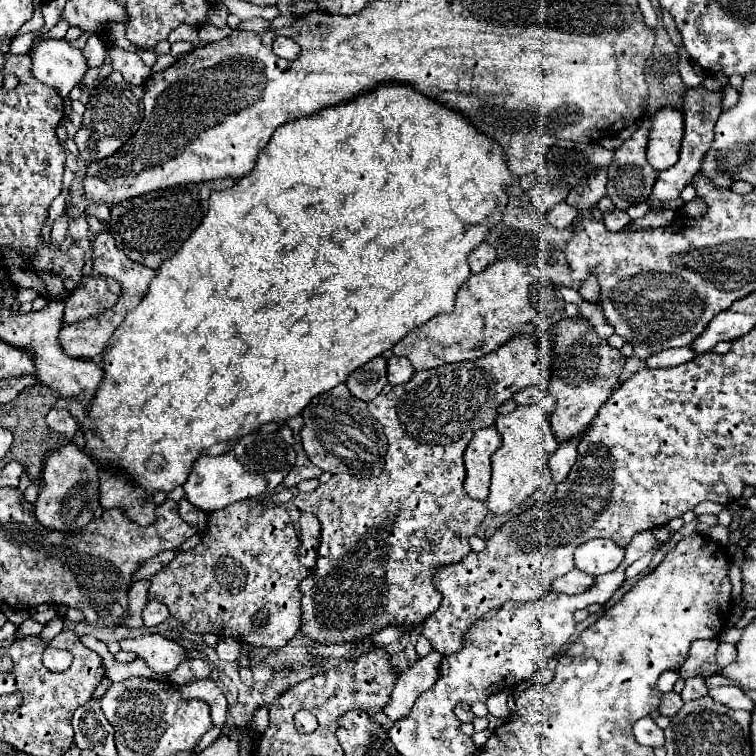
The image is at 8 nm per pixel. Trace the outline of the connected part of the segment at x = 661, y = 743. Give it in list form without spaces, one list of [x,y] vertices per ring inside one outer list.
[[[643,717],[633,725],[633,735],[641,745],[647,747],[665,747],[665,737],[663,729],[657,727],[657,723],[651,717]]]

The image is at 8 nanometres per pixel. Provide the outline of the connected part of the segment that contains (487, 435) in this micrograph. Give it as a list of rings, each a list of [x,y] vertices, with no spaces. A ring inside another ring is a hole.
[[[483,427],[465,449],[465,491],[473,499],[487,501],[491,481],[491,455],[501,447],[501,437],[495,427]]]

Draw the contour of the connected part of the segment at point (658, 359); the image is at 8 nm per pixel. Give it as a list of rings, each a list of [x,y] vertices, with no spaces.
[[[681,347],[681,349],[665,349],[659,351],[657,355],[647,359],[647,367],[677,367],[681,363],[687,363],[695,357],[691,347]]]

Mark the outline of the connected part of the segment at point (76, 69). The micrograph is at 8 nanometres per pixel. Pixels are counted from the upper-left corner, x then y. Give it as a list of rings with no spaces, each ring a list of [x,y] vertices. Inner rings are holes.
[[[65,39],[41,41],[29,57],[33,59],[33,77],[53,85],[61,97],[67,97],[89,69],[83,51]]]

